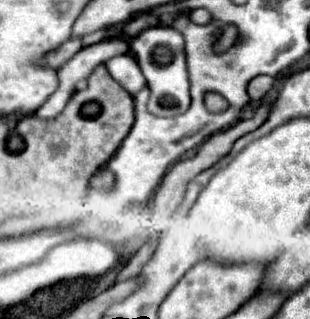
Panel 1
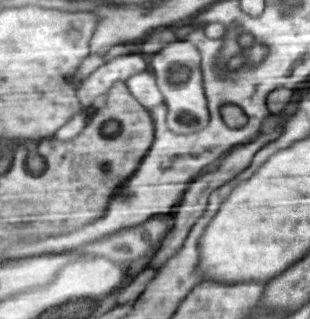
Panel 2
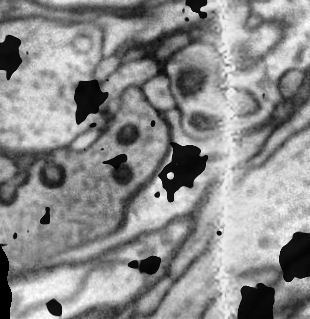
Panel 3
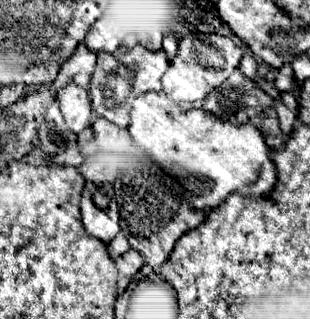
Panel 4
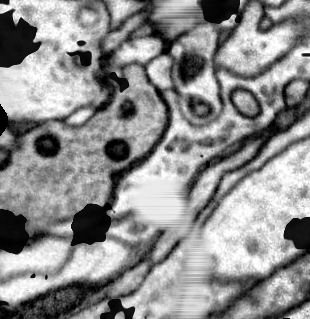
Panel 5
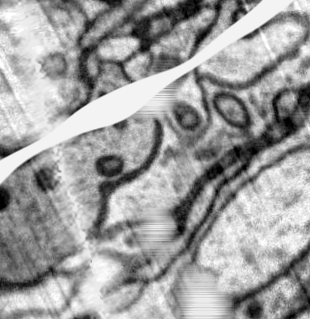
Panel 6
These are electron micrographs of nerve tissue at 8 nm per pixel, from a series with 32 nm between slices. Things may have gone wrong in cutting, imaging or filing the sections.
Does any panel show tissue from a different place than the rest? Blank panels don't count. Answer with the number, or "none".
4

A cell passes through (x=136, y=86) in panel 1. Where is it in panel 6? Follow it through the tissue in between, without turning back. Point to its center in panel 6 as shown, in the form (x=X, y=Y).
(x=136, y=69)

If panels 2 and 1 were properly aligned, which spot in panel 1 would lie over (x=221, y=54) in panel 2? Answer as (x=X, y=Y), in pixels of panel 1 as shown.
(x=205, y=39)

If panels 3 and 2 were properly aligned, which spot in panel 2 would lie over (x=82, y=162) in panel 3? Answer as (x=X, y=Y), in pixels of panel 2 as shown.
(x=66, y=153)

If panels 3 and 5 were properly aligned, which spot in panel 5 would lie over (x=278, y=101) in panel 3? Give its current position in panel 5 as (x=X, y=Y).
(x=279, y=109)

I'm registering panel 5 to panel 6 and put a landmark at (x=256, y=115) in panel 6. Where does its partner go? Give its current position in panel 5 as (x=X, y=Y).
(x=266, y=104)

